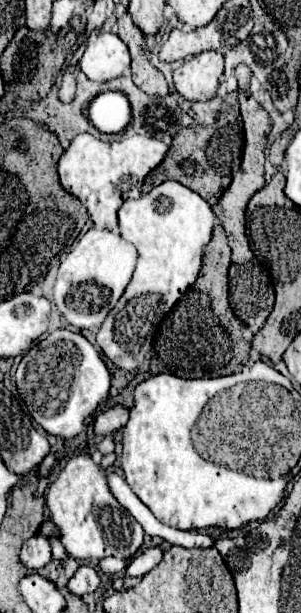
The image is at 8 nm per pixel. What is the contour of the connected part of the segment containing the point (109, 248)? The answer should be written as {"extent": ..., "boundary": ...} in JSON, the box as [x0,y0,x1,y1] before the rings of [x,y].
{"extent":[53,228,135,330],"boundary":[[[91,228],[59,266],[57,282],[53,288],[57,310],[65,316],[71,326],[79,330],[99,328],[105,316],[113,310],[119,296],[123,294],[127,282],[131,280],[135,260],[135,246],[123,240],[117,232]]]}

